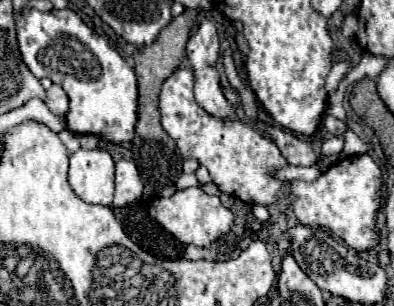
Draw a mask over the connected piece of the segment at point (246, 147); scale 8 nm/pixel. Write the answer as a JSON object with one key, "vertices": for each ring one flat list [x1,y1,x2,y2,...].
{"vertices":[[178,68,164,81,158,107,160,107,160,123,164,131,176,141,176,147,182,159,196,159,200,165,204,165,210,171,212,181,218,185,222,193,238,197,240,201,250,203,250,205,272,205,284,197,286,183,280,181,274,173,278,169,288,167,288,161,284,159,276,143,272,139,264,139,264,135,256,129,256,125,246,119,240,119,238,113,230,119,222,119,222,117,214,117,206,113,194,99,194,75,191,68]]}

